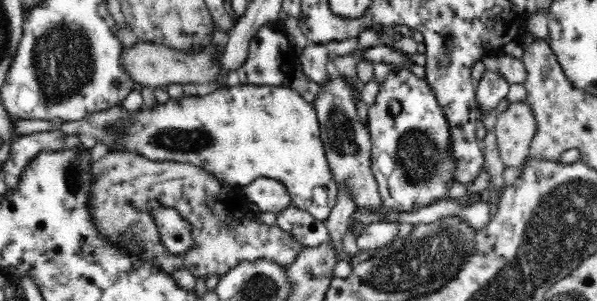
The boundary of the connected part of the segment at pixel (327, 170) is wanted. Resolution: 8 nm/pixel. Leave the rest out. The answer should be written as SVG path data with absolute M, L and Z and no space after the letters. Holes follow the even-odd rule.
M236 85L228 88L218 88L213 93L204 96L204 98L182 98L182 102L168 102L166 106L156 106L154 110L144 110L136 120L136 126L134 128L126 128L126 130L132 130L132 138L126 140L126 150L136 151L138 154L149 158L149 160L174 160L175 162L182 162L192 164L198 169L206 173L210 173L212 176L216 176L218 180L229 185L246 186L253 180L258 178L270 178L272 180L279 180L288 191L292 200L292 205L304 212L310 213L314 218L325 222L331 213L332 208L336 204L337 199L337 187L338 183L334 182L334 175L332 175L330 161L326 158L326 145L322 143L322 137L320 137L320 121L318 121L318 113L316 108L310 102L307 102L295 89L292 89L289 85L280 86L262 86L262 85ZM316 186L327 186L329 197L326 206L319 207L316 203L312 202L312 188Z

